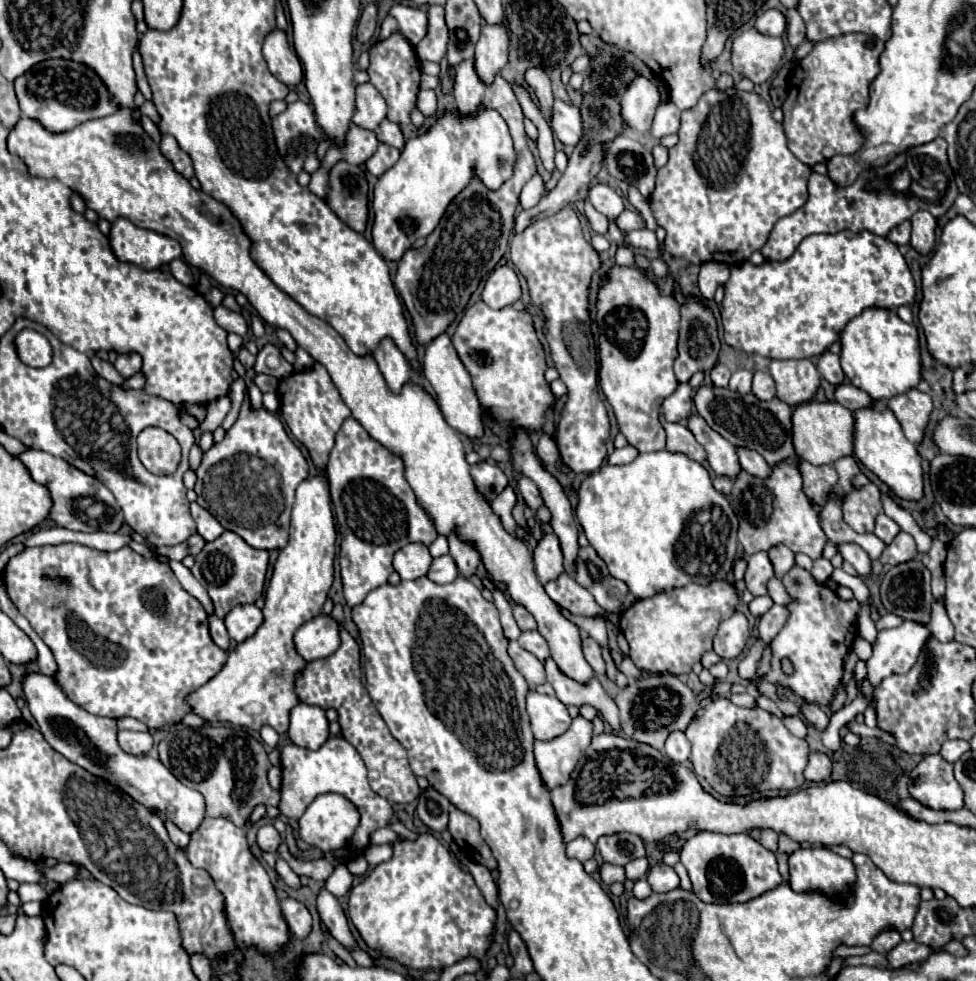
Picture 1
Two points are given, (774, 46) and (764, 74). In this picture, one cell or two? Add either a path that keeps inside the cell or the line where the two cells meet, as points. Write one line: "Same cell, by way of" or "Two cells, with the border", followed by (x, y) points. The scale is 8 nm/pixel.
Same cell, by way of (767, 61)

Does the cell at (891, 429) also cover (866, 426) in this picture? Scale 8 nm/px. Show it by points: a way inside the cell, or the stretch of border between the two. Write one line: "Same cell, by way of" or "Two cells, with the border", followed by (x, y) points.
Same cell, by way of (877, 421)

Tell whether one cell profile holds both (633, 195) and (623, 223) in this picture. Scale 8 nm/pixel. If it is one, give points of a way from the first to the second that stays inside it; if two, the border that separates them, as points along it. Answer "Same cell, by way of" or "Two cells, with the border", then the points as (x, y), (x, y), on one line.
Two cells, with the border (636, 210), (640, 212), (642, 218), (645, 220), (646, 227)

